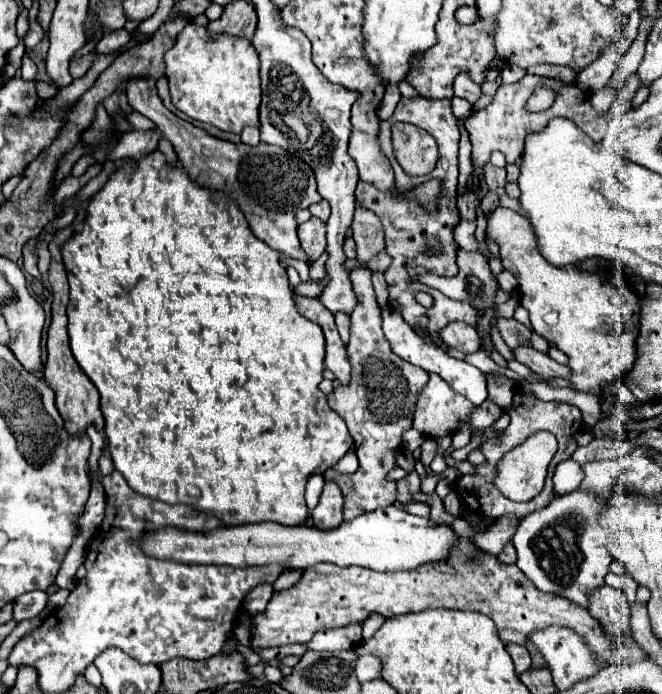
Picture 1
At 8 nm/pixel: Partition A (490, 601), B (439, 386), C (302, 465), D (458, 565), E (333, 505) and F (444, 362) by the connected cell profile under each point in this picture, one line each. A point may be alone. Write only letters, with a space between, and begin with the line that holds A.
A D
B
C
E
F

